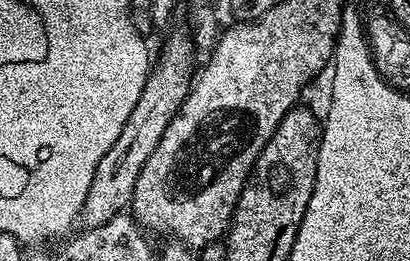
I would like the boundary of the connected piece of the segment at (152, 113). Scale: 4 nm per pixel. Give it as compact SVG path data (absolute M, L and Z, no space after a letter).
M170 35L163 41L162 52L159 55L157 52L156 62L151 66L150 75L146 78L144 93L140 93L140 101L136 101L128 121L124 121L124 129L120 129L120 137L116 137L116 145L112 145L112 149L108 149L108 153L100 157L100 165L96 165L96 173L92 177L92 189L88 189L88 197L84 201L80 216L81 222L86 227L104 225L104 221L123 214L131 206L136 189L136 177L140 177L140 169L144 169L144 161L152 157L156 145L160 145L160 137L164 137L164 129L168 129L168 121L176 117L180 105L190 93L192 76L196 71L194 51L196 52L196 44L193 38L187 36L185 39L182 35Z

